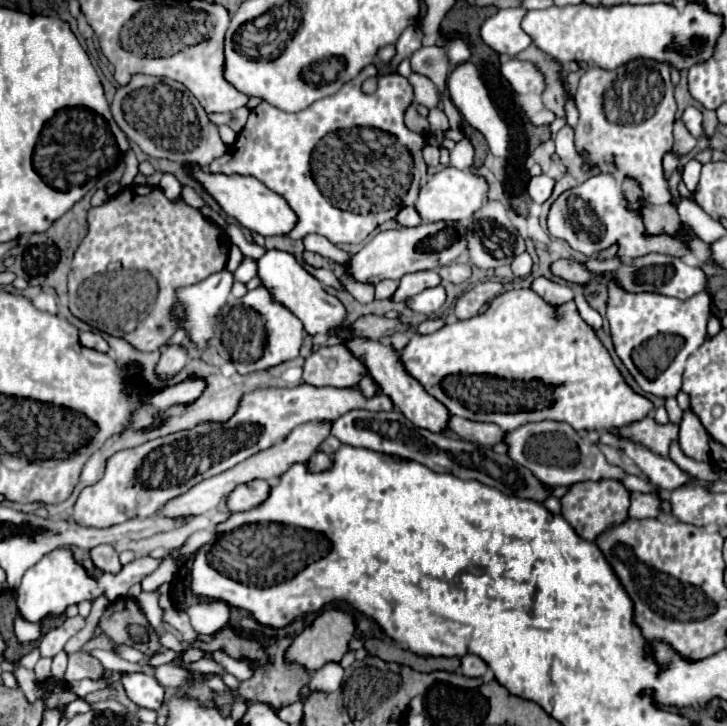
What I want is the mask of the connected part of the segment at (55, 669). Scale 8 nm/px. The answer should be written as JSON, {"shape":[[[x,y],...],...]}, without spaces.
{"shape":[[[60,652],[54,656],[54,662],[52,662],[52,676],[56,678],[62,678],[66,672],[66,652]]]}

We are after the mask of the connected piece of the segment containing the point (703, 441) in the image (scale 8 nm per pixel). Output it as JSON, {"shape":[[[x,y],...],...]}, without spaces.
{"shape":[[[684,410],[684,416],[680,422],[680,432],[678,432],[678,442],[680,442],[682,452],[688,458],[694,458],[698,462],[708,462],[710,436],[692,410]]]}

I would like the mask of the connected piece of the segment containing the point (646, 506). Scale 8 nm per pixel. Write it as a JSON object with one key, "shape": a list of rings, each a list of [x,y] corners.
{"shape":[[[630,492],[630,518],[656,518],[658,516],[658,498],[652,492]]]}

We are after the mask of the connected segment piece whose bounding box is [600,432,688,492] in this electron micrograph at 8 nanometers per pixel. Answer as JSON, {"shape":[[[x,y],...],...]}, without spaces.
{"shape":[[[608,432],[600,434],[600,442],[624,450],[624,454],[632,458],[636,466],[644,472],[644,476],[648,476],[648,480],[660,490],[670,492],[688,482],[688,474],[680,470],[670,458],[660,458],[658,454],[652,454],[650,450],[644,450],[642,446],[636,446],[624,438],[616,438],[614,434],[608,434]]]}

